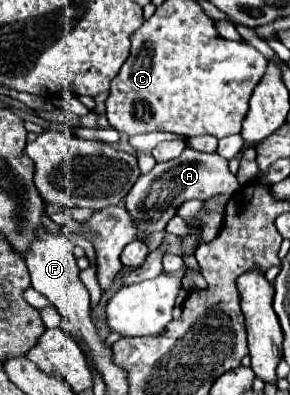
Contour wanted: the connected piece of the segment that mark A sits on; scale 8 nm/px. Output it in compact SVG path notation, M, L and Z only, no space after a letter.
M185 147L185 151L167 163L157 163L147 175L141 175L133 185L131 193L125 197L125 209L129 209L131 219L135 221L137 235L135 239L145 241L149 235L159 233L167 227L167 221L175 217L181 203L189 199L209 199L219 193L233 195L241 189L237 177L229 171L227 161L217 153L201 153Z

